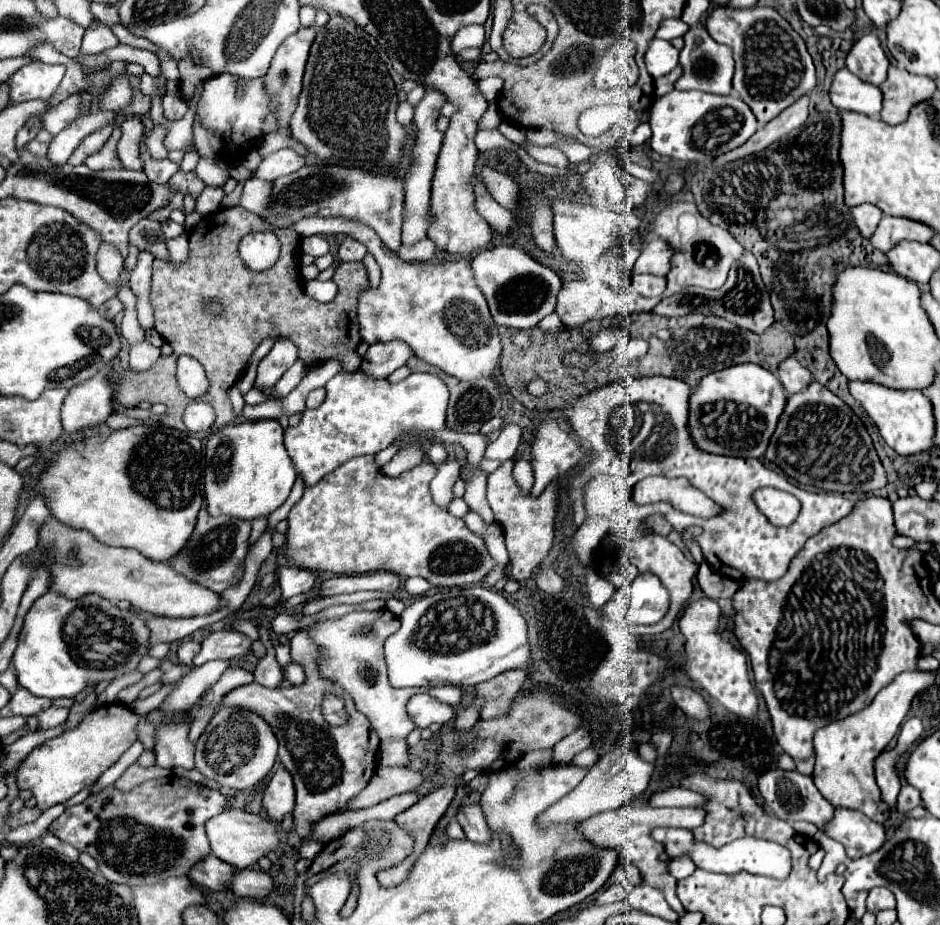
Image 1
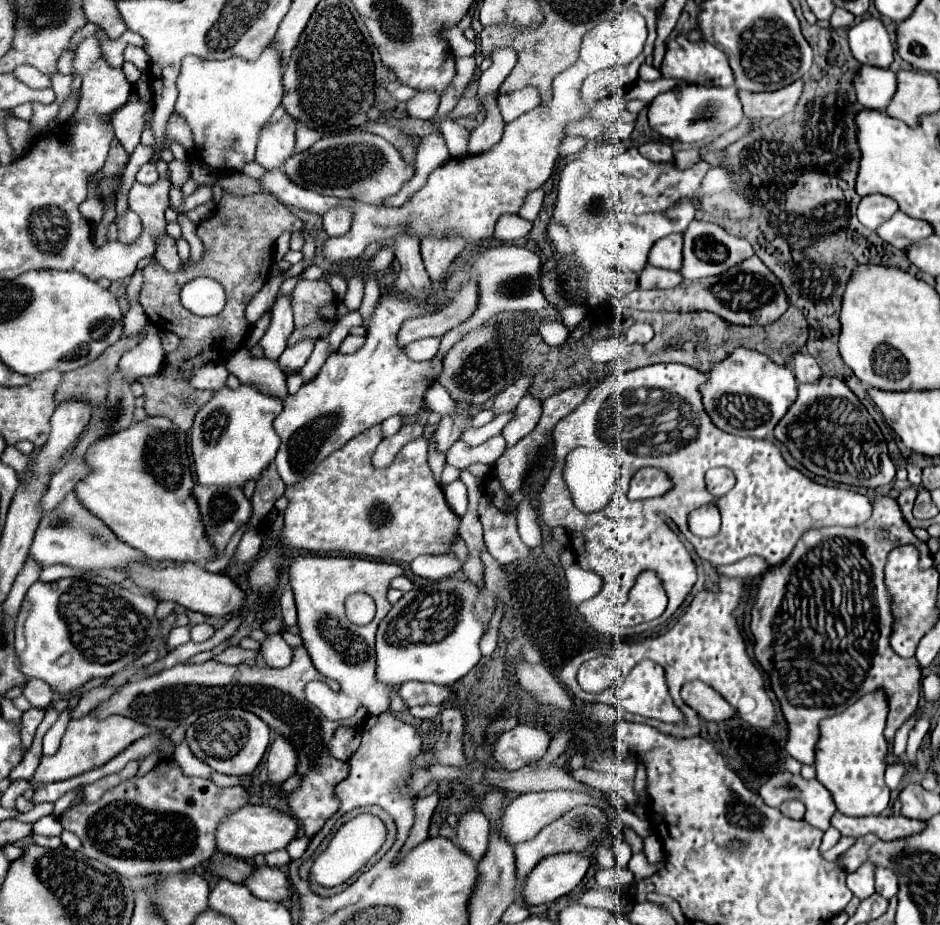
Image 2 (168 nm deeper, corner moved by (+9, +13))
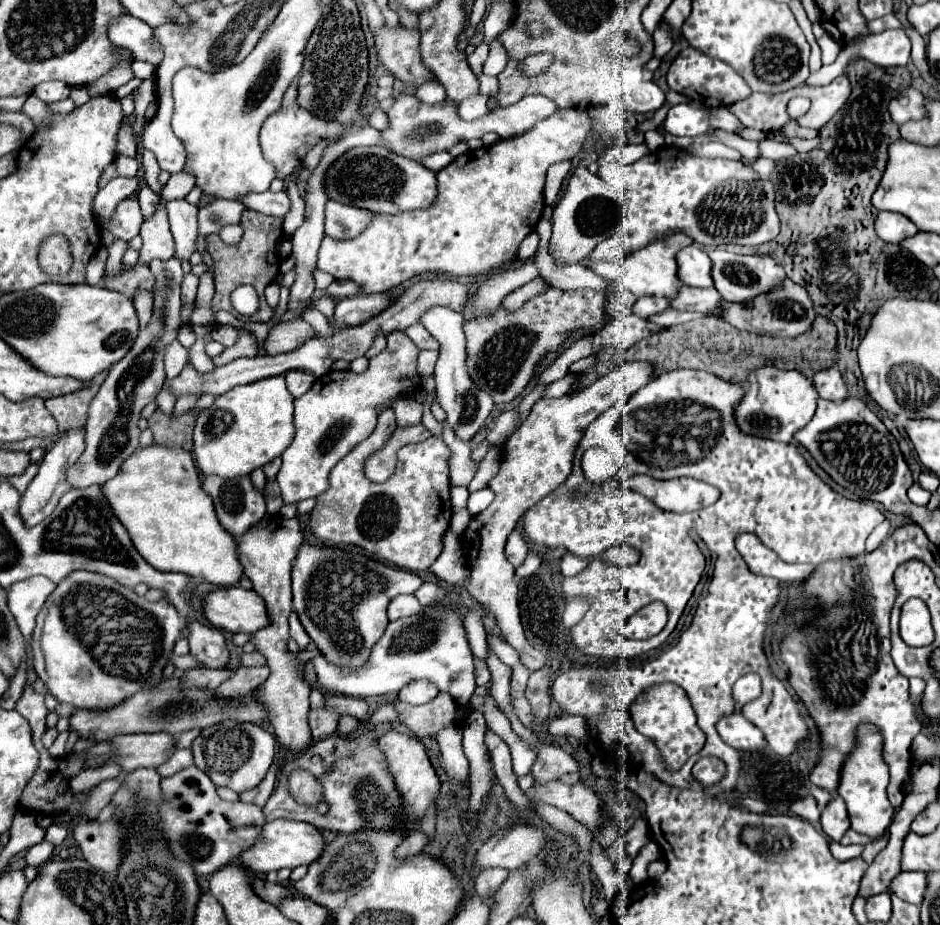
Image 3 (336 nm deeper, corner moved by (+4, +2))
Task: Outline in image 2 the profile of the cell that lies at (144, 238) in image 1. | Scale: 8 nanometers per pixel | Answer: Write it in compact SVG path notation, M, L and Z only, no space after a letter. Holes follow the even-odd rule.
M164 234L164 236L160 236L160 238L156 240L154 258L156 258L166 270L176 270L176 268L180 268L180 262L182 262L182 260L178 258L174 238L170 238L168 234Z

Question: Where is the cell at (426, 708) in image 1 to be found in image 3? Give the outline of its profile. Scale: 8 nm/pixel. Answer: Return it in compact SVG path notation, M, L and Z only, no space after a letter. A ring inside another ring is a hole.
M411 681L403 687L403 691L399 693L399 699L401 701L407 701L411 705L423 705L423 703L429 703L437 697L439 689L429 683L429 681Z

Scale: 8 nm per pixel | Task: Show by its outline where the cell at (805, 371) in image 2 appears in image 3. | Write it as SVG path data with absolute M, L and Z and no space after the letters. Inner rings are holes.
M829 367L825 371L819 371L815 377L813 377L813 383L819 391L819 395L823 399L831 399L831 401L843 401L849 397L847 393L847 385L843 383L843 375L839 369L835 367Z

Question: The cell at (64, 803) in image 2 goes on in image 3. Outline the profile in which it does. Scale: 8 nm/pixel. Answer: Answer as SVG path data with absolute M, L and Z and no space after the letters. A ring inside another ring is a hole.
M51 825L51 827L47 829L45 837L49 837L49 843L53 843L55 847L59 847L59 845L63 843L63 839L67 837L67 831L65 831L63 827L59 827L59 825Z

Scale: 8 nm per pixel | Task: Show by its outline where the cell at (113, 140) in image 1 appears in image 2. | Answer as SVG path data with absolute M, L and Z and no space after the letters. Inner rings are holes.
M114 138L112 140L112 146L110 146L110 152L108 152L108 158L106 158L106 164L104 168L94 176L94 182L102 180L102 178L108 178L120 170L124 170L128 164L128 154L124 152L124 148L120 146L120 142Z

